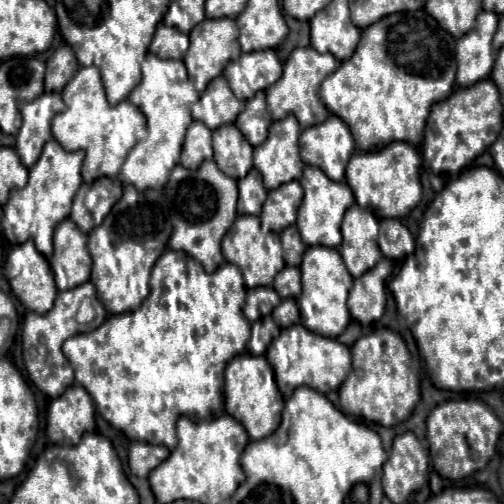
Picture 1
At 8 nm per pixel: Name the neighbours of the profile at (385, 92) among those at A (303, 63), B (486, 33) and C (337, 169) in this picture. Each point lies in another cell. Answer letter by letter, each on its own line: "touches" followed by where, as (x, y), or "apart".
A: touches (319, 90)
B: touches (456, 63)
C: touches (347, 127)

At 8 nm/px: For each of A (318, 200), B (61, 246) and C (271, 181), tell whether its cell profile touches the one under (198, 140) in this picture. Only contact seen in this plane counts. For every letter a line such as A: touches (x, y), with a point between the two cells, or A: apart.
A: apart
B: apart
C: apart

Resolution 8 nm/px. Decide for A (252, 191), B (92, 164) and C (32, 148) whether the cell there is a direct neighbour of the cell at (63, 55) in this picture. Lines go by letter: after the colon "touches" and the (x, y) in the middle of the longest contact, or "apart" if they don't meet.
A: apart
B: touches (69, 80)
C: touches (52, 91)

